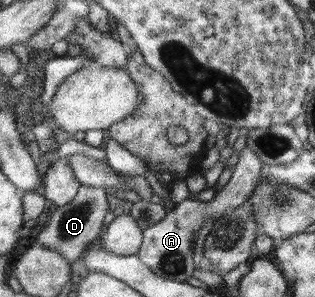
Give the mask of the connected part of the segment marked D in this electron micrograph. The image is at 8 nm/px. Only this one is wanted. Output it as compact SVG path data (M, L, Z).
M80 185L75 199L64 206L60 206L57 211L51 215L50 222L43 226L36 238L36 243L42 247L60 253L64 259L71 264L80 259L80 256L86 250L86 247L96 240L102 234L104 227L104 218L109 210L107 193L103 188L92 188Z

